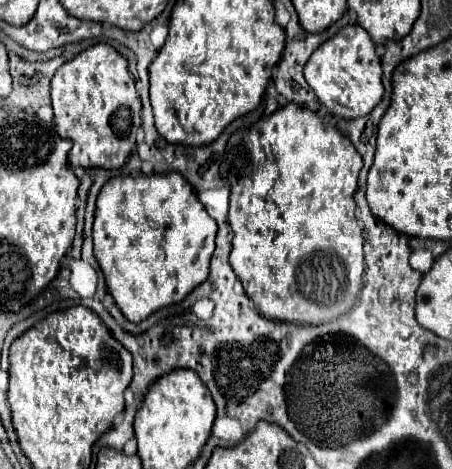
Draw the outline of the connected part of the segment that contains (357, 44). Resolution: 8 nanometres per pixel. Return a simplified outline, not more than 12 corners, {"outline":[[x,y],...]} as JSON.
{"outline":[[359,24],[305,66],[317,100],[345,120],[383,96],[375,44]]}

